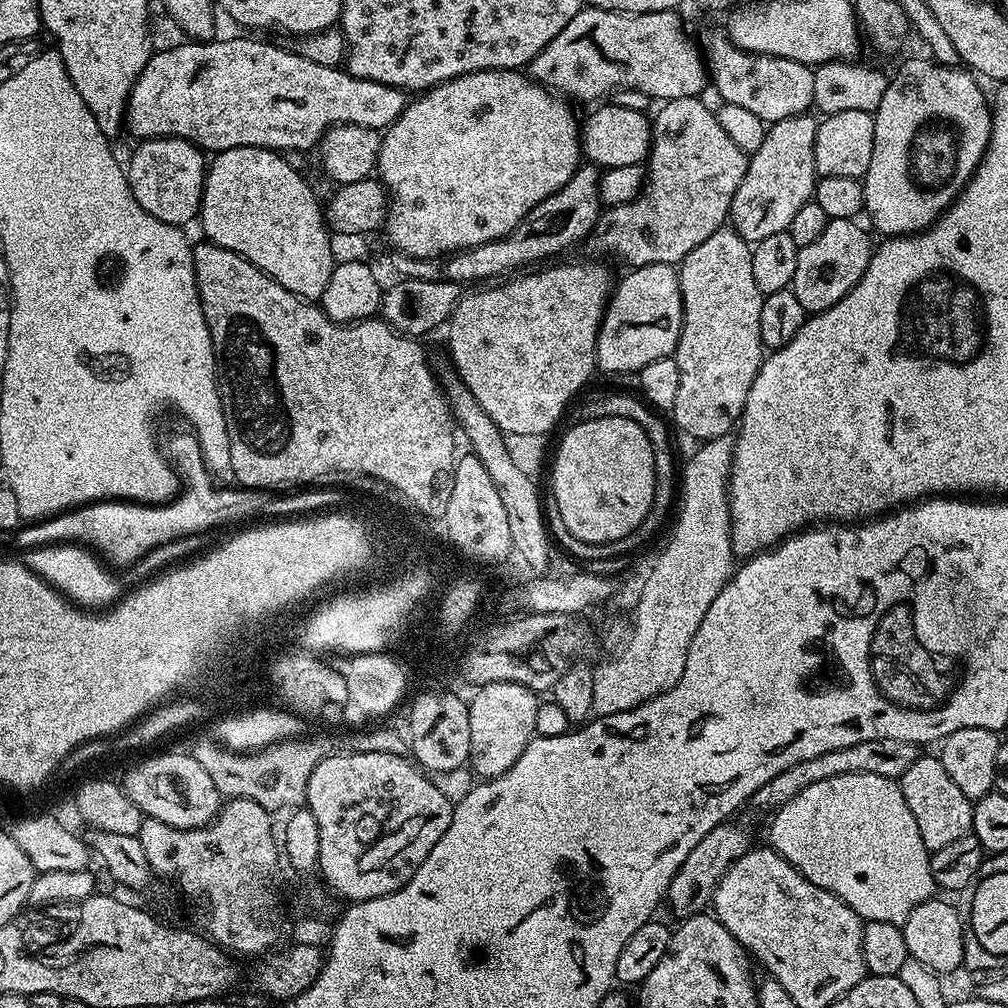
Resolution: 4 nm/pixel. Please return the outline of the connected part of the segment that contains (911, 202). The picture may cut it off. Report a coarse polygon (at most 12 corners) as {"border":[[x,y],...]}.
{"border":[[908,60],[876,108],[864,212],[923,232],[976,173],[989,97]]}

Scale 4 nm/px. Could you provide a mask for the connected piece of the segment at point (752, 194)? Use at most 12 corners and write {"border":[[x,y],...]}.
{"border":[[817,117],[773,120],[728,215],[749,245],[813,199]]}

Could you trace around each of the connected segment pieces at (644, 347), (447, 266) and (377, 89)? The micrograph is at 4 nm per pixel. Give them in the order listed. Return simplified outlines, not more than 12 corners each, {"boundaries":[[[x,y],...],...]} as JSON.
{"boundaries":[[[670,264],[611,289],[596,366],[639,373],[675,353],[684,321]],[[584,162],[508,235],[449,255],[453,284],[492,282],[576,244],[600,221]],[[240,34],[153,51],[127,131],[315,149],[403,88]]]}

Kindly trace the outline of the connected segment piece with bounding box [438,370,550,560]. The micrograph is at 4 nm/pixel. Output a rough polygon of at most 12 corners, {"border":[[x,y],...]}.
{"border":[[454,370],[440,372],[455,427],[502,498],[512,550],[550,560],[537,481]]}

